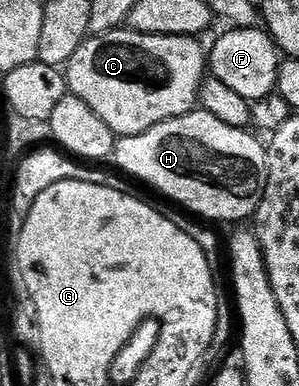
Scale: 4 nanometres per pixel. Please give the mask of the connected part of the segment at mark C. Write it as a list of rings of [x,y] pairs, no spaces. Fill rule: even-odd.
[[[130,28],[114,30],[108,34],[96,34],[88,38],[77,52],[73,52],[73,60],[69,60],[65,67],[67,88],[75,94],[109,128],[117,135],[124,138],[137,136],[149,128],[171,118],[180,118],[196,109],[200,101],[200,91],[209,74],[209,54],[198,37],[186,38],[185,36],[157,36],[156,34],[142,34]]]

